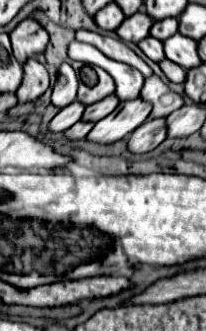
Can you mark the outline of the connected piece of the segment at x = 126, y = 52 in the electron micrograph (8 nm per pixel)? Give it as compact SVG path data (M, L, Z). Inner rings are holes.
M77 31L75 33L75 39L81 41L81 43L89 43L93 47L97 47L101 53L105 53L107 57L115 59L115 61L121 61L121 63L127 63L131 67L135 67L137 71L141 71L143 77L151 77L153 71L149 69L149 65L137 55L133 53L121 39L113 39L113 37L103 37L99 33L93 33L93 31Z

